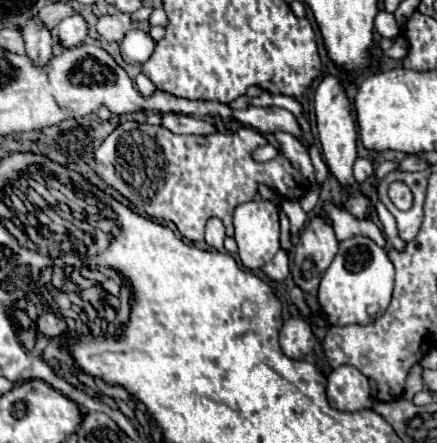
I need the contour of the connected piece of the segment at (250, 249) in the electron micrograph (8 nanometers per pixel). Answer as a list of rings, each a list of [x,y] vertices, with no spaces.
[[[253,200],[235,208],[233,216],[235,242],[239,248],[241,264],[249,270],[263,268],[277,254],[279,244],[279,220],[277,220],[277,202],[275,200]]]

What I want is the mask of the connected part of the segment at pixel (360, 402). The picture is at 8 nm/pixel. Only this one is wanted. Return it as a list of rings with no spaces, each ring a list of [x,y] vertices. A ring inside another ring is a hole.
[[[339,366],[327,378],[327,400],[331,408],[357,412],[363,408],[371,408],[369,382],[367,378],[353,366]]]

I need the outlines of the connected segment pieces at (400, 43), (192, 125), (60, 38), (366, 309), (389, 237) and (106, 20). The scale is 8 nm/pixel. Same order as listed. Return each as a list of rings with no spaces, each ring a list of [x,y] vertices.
[[[402,35],[395,41],[393,46],[388,50],[383,52],[384,56],[393,58],[393,59],[400,59],[404,58],[407,55],[408,51],[408,41]]]
[[[171,112],[163,114],[163,126],[175,134],[215,134],[217,132],[215,124],[203,118],[195,118],[187,114],[171,114]]]
[[[73,14],[55,26],[51,30],[51,36],[53,42],[61,44],[63,48],[79,46],[87,38],[87,22],[81,14]]]
[[[353,236],[339,244],[339,252],[331,266],[321,278],[317,302],[325,314],[327,324],[347,326],[347,324],[369,324],[383,316],[391,302],[393,292],[393,264],[385,252],[373,240],[365,236]]]
[[[377,202],[375,204],[375,214],[377,214],[377,220],[381,222],[381,230],[385,234],[385,240],[387,240],[387,248],[397,248],[397,250],[403,250],[403,240],[399,238],[399,232],[397,232],[397,224],[393,220],[393,216],[389,214],[389,210]]]
[[[117,12],[113,16],[101,16],[97,22],[97,32],[101,34],[103,40],[107,42],[121,42],[123,36],[133,28],[135,20],[131,18],[131,14],[123,14]]]

